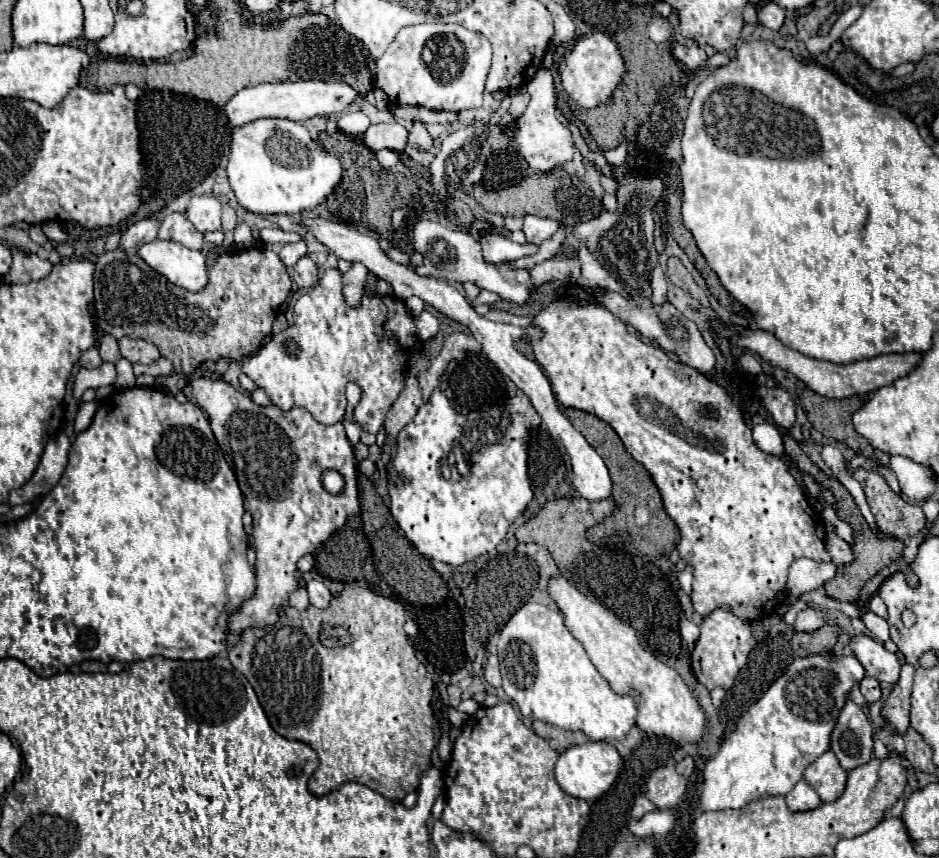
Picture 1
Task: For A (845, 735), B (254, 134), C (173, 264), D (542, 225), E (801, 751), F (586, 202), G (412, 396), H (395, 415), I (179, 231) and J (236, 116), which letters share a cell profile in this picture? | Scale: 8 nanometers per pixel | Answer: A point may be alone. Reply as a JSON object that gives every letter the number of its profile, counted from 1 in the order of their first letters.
{"A":1,"B":2,"C":3,"D":4,"E":5,"F":6,"G":7,"H":7,"I":8,"J":9}

